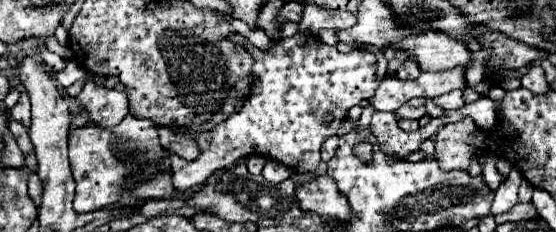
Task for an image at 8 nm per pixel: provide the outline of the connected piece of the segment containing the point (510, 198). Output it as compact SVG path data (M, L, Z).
M512 169L510 175L496 189L496 197L494 197L494 203L492 203L492 215L504 213L518 203L516 193L518 193L518 187L520 187L522 181L524 181L524 175L520 175L516 169Z

